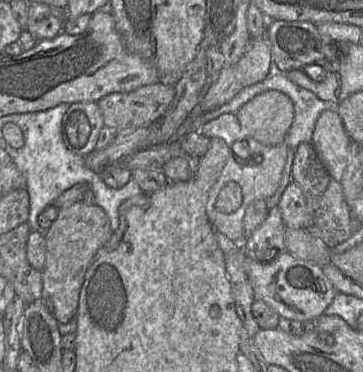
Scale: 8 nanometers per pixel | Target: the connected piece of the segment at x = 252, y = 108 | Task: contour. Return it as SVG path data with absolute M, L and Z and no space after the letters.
M278 90L265 91L236 112L246 141L277 145L286 140L294 117L291 99Z

